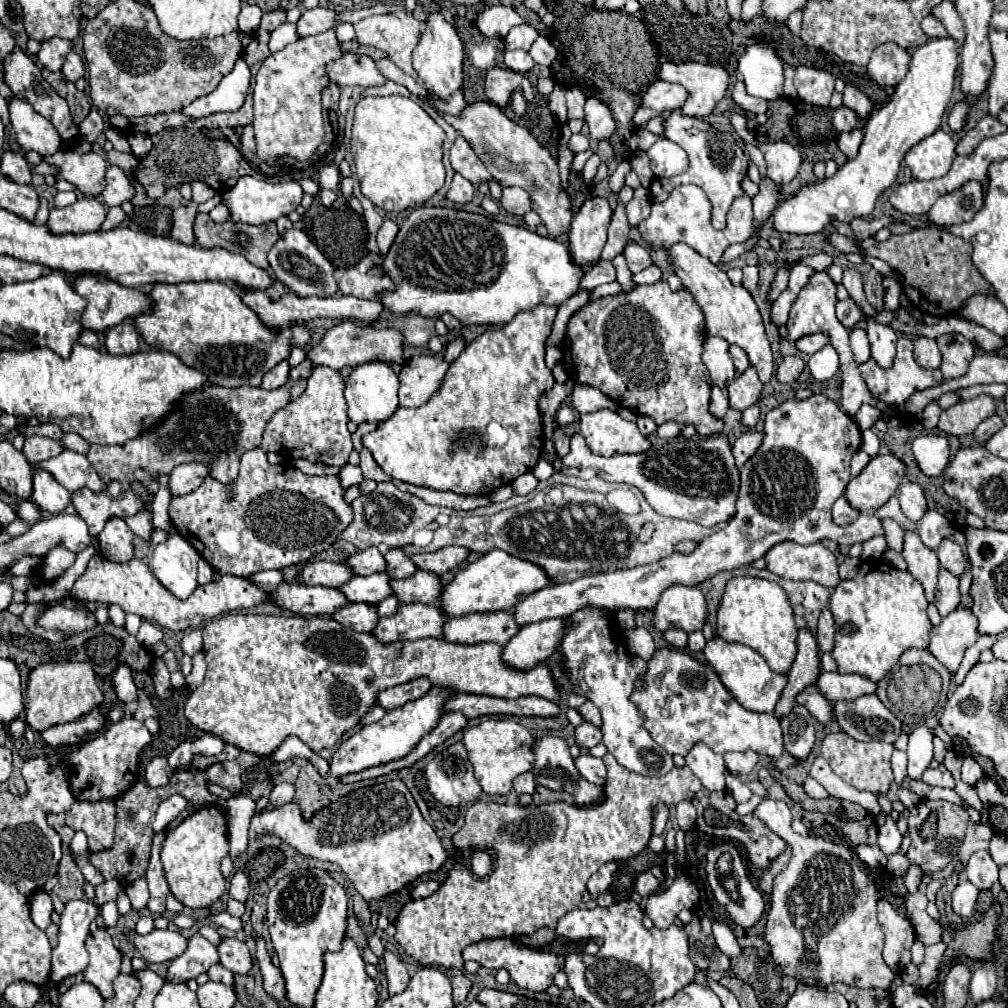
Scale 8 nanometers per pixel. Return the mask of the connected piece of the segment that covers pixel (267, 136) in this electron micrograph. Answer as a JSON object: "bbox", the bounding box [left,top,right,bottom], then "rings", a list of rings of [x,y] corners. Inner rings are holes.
{"bbox":[254,31,342,165],"rings":[[[324,31],[290,43],[262,63],[254,85],[254,131],[260,159],[272,165],[284,155],[298,161],[312,157],[324,139],[320,91],[330,83],[324,65],[338,57],[342,51],[334,31]]]}

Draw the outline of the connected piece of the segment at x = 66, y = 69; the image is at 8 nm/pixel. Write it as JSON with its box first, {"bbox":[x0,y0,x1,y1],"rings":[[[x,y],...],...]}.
{"bbox":[62,51,84,81],"rings":[[[70,51],[64,65],[62,65],[62,73],[68,81],[76,81],[80,77],[84,77],[84,61],[76,51]]]}

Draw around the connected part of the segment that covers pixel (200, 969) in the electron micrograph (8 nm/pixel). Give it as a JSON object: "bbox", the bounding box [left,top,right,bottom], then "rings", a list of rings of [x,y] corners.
{"bbox":[168,933,218,983],"rings":[[[196,933],[190,937],[186,951],[168,967],[168,981],[182,983],[194,979],[200,973],[206,973],[212,963],[218,963],[216,947]]]}

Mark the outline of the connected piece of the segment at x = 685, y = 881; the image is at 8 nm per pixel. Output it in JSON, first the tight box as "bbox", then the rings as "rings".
{"bbox":[646,875,700,929],"rings":[[[678,875],[674,885],[664,895],[650,895],[646,899],[646,915],[652,919],[654,927],[666,929],[674,923],[682,909],[694,909],[700,901],[700,893],[694,881],[686,875]]]}

